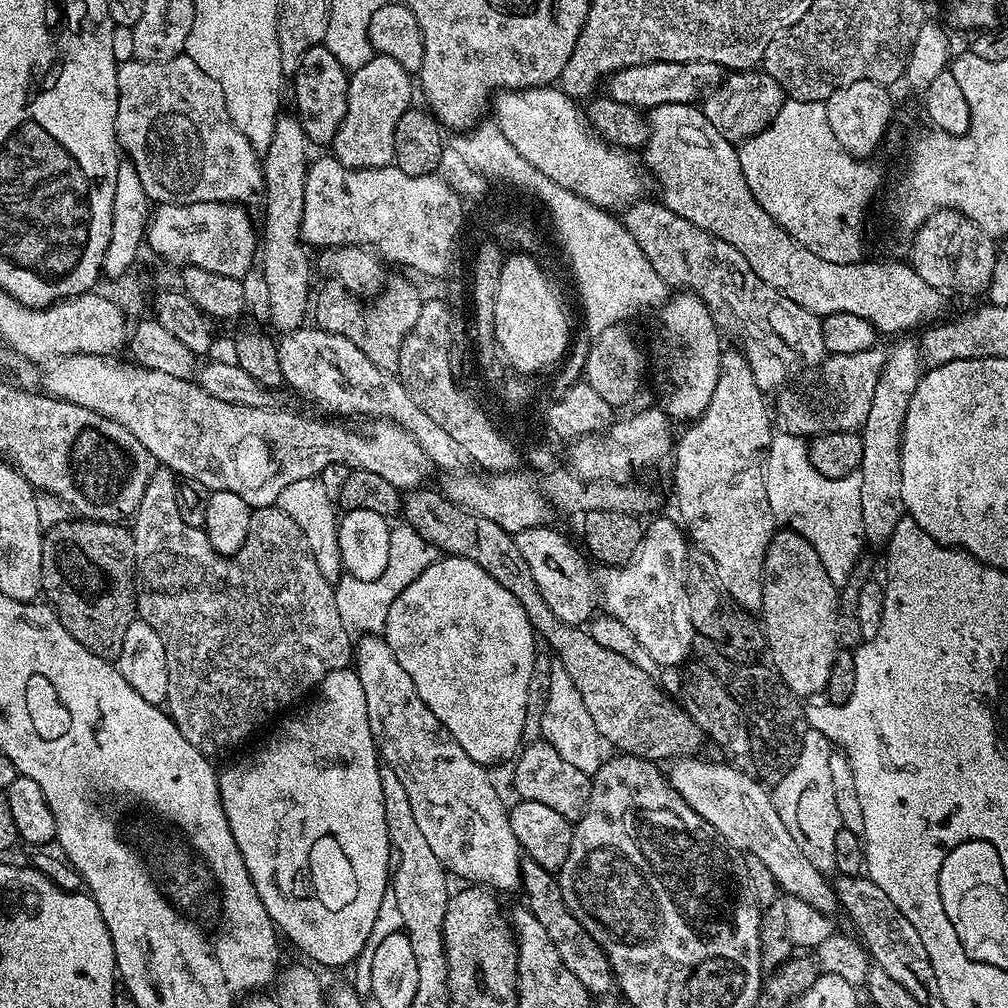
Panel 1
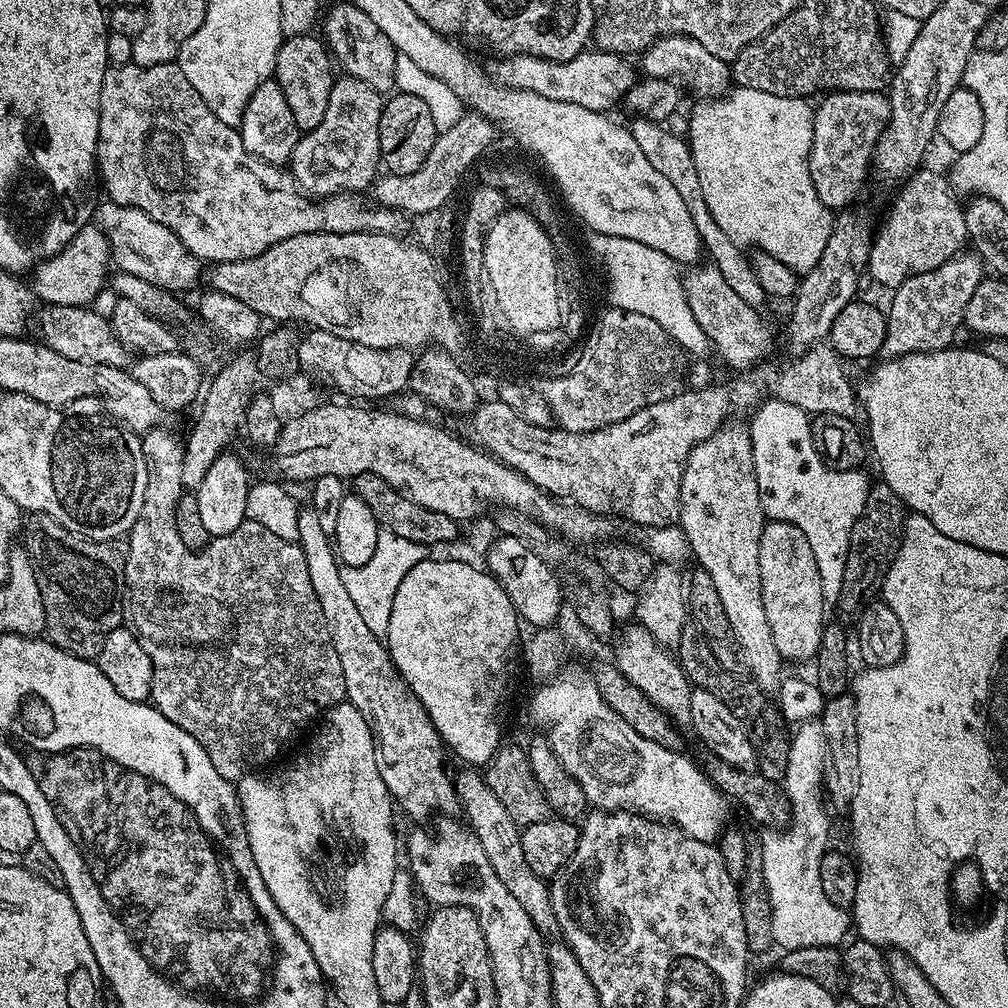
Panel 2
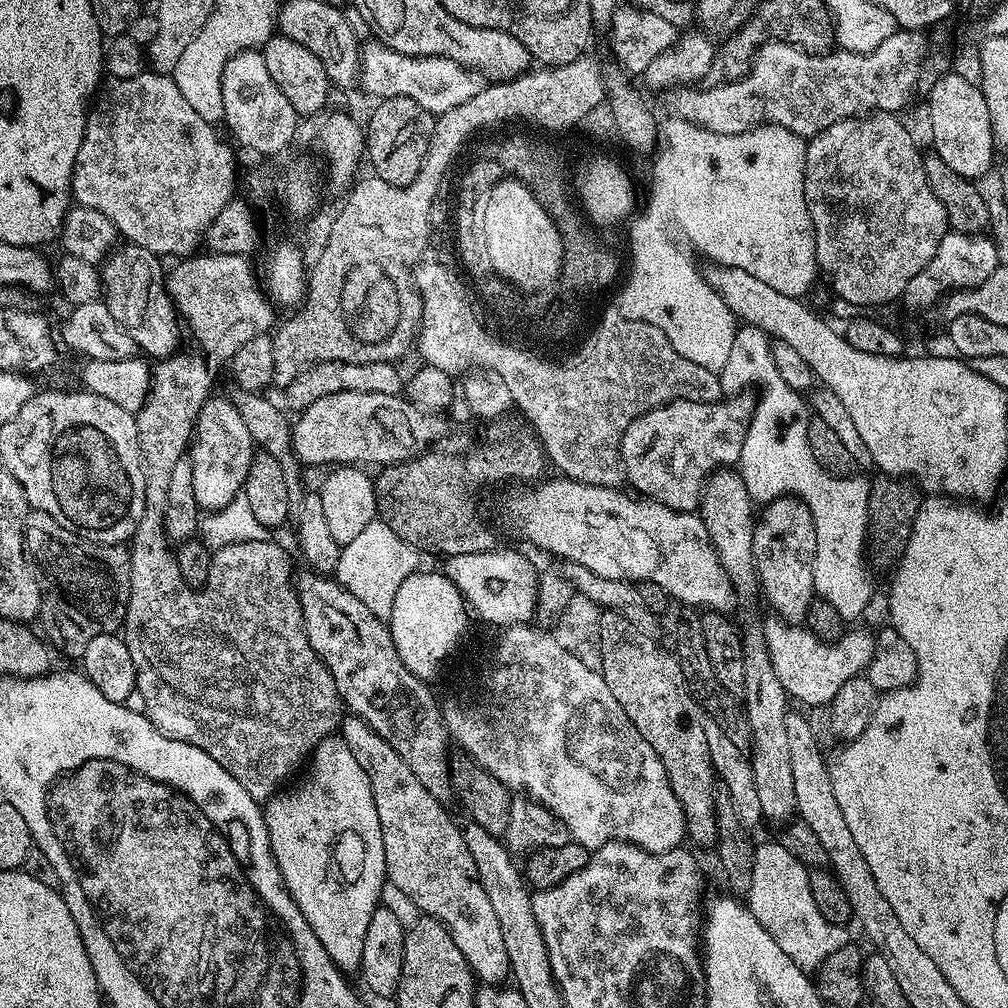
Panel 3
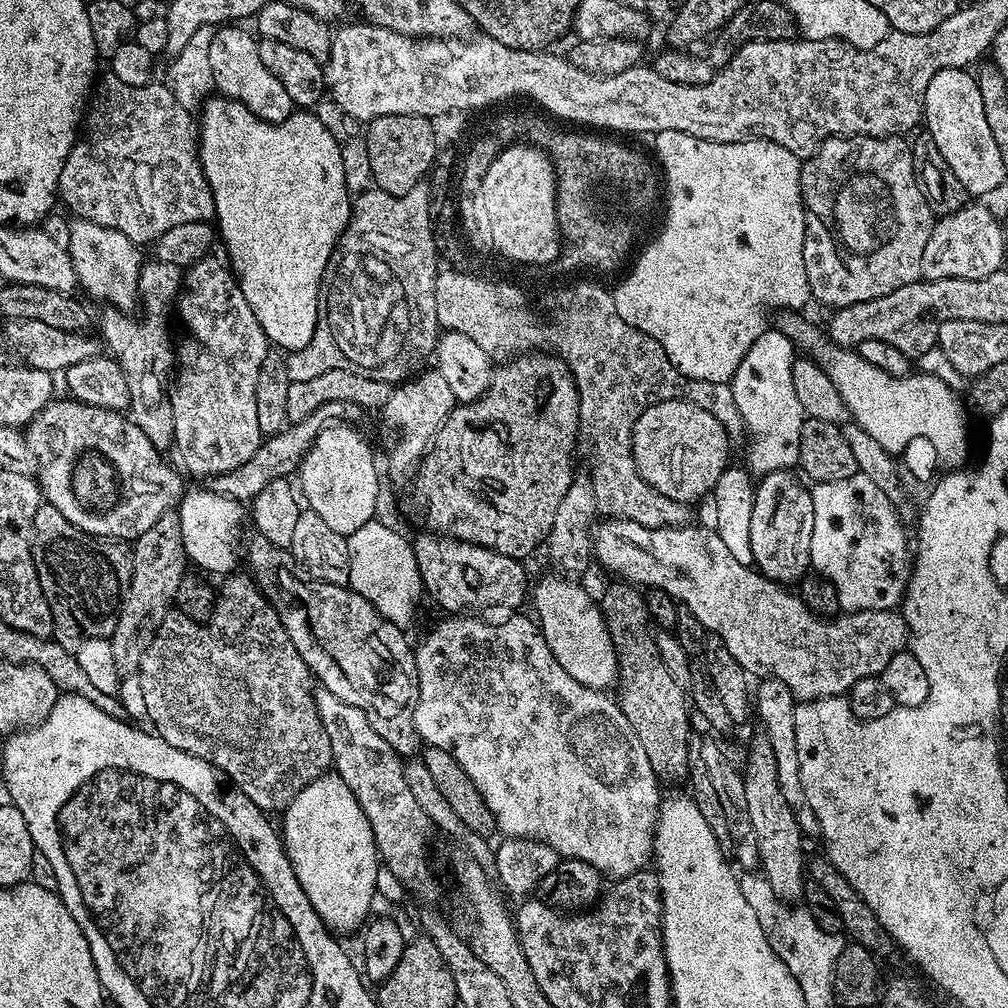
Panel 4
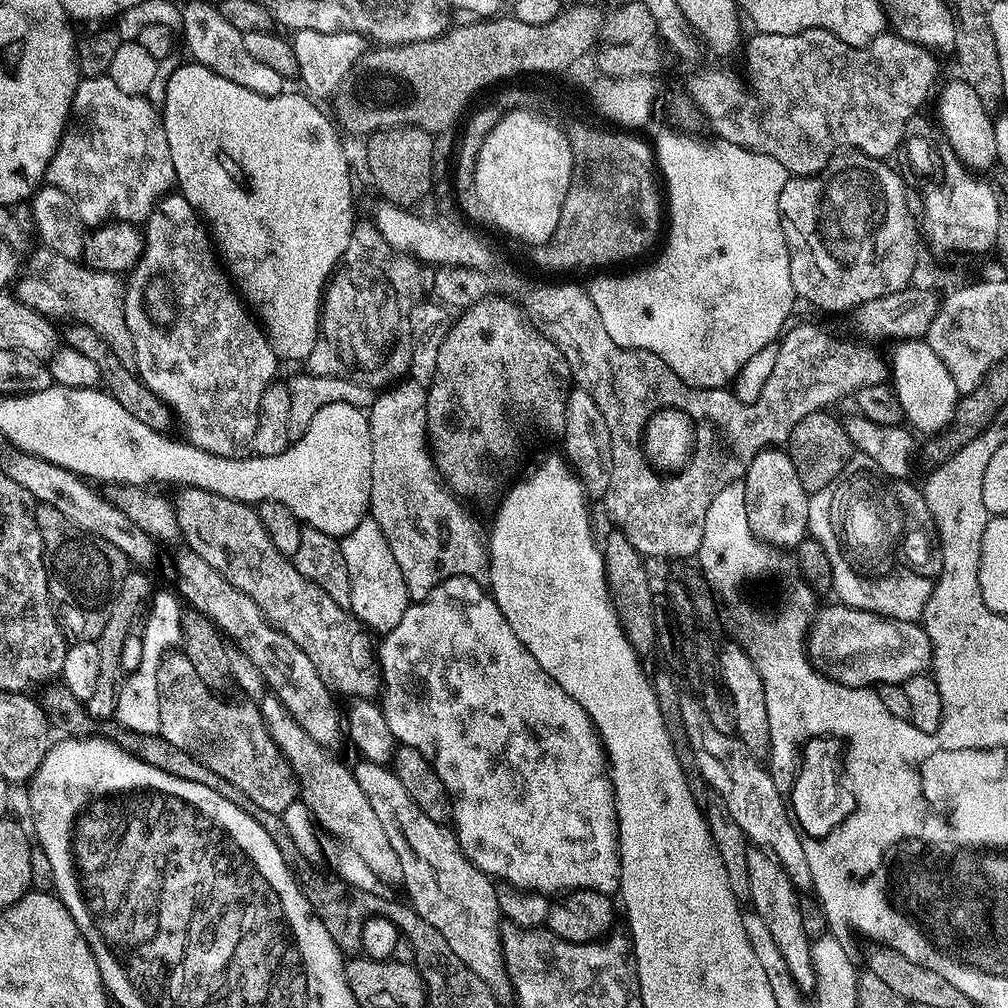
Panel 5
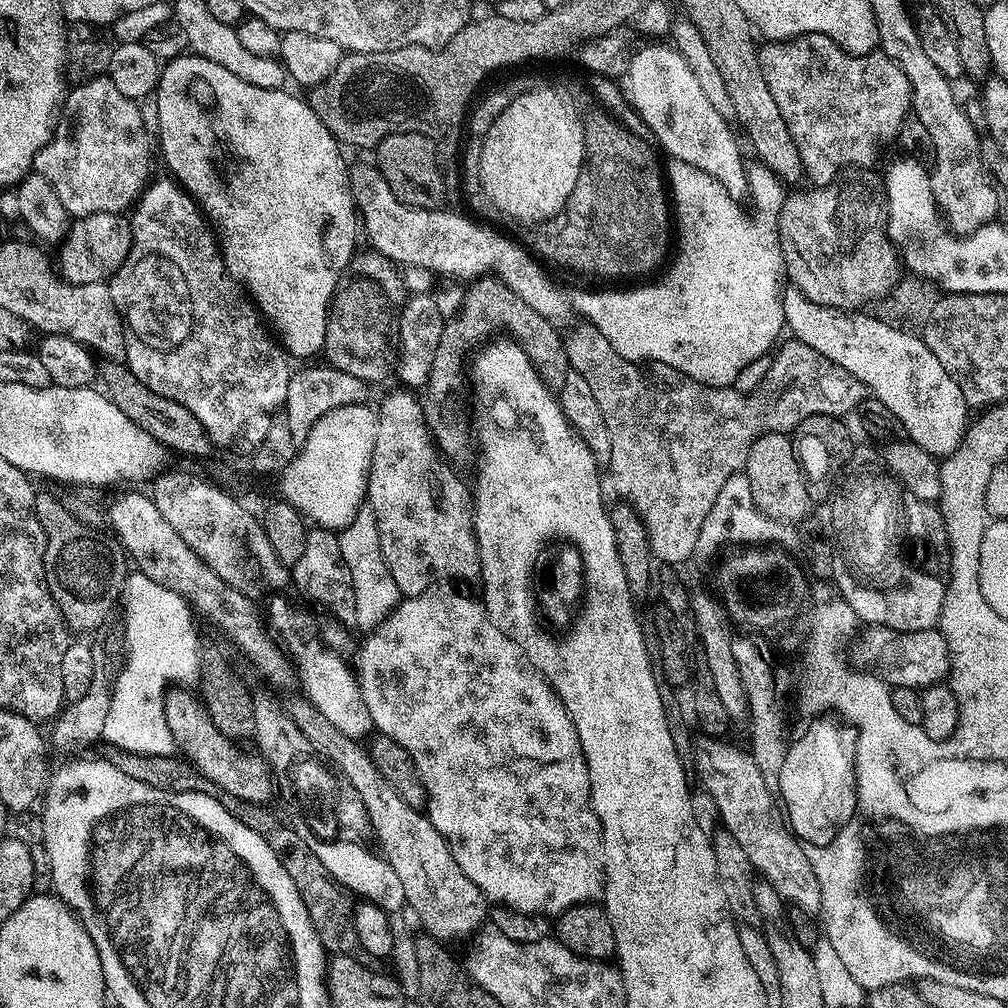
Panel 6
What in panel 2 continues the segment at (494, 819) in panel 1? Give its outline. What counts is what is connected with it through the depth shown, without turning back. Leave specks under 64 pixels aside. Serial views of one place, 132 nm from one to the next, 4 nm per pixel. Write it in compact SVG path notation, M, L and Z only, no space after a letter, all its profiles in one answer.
M311 506L301 507L298 514L298 543L306 558L306 570L310 570L310 586L318 594L318 606L326 618L326 626L332 635L334 650L338 650L338 662L342 662L344 695L361 714L376 742L377 764L382 780L393 801L416 822L434 812L444 816L459 809L455 781L448 776L444 766L446 750L431 718L412 695L407 684L392 665L392 656L381 637L370 634L362 614L354 607L346 586L340 577L341 563L330 543L330 537L318 523L318 514Z

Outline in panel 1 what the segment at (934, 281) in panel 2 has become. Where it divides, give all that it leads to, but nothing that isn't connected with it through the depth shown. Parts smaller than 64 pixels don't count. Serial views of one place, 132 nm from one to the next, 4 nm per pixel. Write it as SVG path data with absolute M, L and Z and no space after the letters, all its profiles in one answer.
M900 338L896 345L891 349L887 349L884 357L884 369L878 378L878 386L874 386L874 398L870 401L870 414L866 414L866 422L864 427L860 429L859 434L862 438L862 462L858 469L860 477L862 478L862 526L864 527L864 539L869 545L880 544L880 546L887 545L888 540L894 534L894 530L898 526L898 522L905 516L904 503L902 502L902 468L900 466L900 435L904 429L904 422L906 420L906 410L910 406L910 398L914 394L914 390L918 386L922 375L922 361L920 358L920 345L915 339L904 340L908 338Z

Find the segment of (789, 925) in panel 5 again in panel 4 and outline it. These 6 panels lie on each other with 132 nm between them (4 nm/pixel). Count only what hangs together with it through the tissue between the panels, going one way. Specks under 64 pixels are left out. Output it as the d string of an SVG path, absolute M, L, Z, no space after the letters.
M757 738L748 752L748 761L742 767L744 789L746 790L746 810L750 810L750 826L754 826L754 838L758 846L759 871L774 886L774 894L779 900L796 902L804 895L806 879L806 855L804 856L805 833L800 831L796 821L796 811L786 802L786 794L780 792L778 766L774 766L774 750L768 741Z

